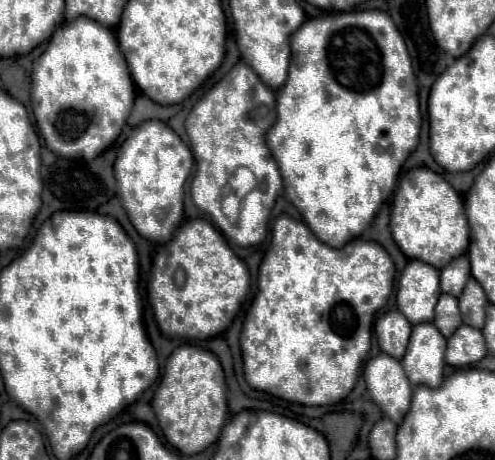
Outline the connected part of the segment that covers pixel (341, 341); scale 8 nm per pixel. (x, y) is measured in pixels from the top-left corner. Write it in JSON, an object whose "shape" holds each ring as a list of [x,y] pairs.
{"shape":[[[281,215],[273,225],[271,249],[259,265],[259,291],[247,311],[241,331],[245,379],[253,389],[301,403],[333,405],[349,395],[359,377],[363,359],[371,349],[373,315],[393,291],[395,265],[375,241],[351,241],[343,249],[323,245],[305,223]]]}

